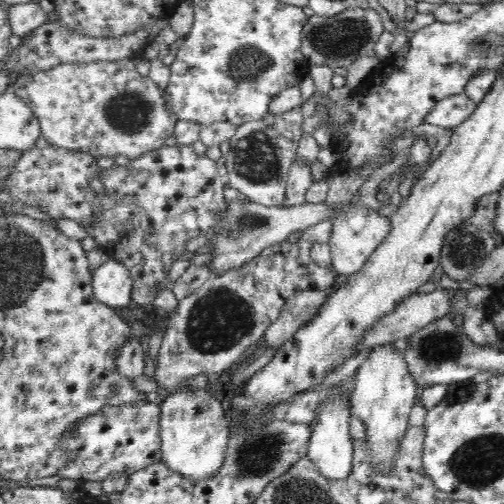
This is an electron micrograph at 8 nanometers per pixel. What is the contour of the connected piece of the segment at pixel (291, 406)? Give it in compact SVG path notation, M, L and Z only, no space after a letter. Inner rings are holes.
M309 391L298 394L293 401L280 402L274 406L273 414L277 420L285 420L290 424L306 425L316 419L316 410L320 403L320 392Z

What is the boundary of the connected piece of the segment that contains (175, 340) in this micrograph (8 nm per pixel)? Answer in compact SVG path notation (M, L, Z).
M326 219L302 231L298 242L279 242L263 250L240 270L222 277L210 276L192 294L182 299L170 322L156 358L154 380L164 393L174 392L193 376L232 371L244 350L260 344L265 330L274 322L288 298L306 290L332 290L336 276L333 266L320 267L311 259L314 242L328 243L333 219Z

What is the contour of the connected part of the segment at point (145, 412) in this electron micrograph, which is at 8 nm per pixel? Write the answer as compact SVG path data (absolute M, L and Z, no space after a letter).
M146 401L141 406L126 406L126 408L115 409L108 404L102 407L100 413L96 413L83 421L74 433L66 434L64 446L70 448L80 447L77 458L65 470L60 472L59 477L71 478L79 483L87 481L102 482L106 476L114 474L114 472L124 472L132 475L140 470L148 468L148 466L160 463L162 461L162 447L160 436L160 416L161 408L155 402Z

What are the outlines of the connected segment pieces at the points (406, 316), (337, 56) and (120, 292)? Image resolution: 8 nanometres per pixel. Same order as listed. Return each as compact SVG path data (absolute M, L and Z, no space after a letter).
M436 286L433 292L427 294L417 292L416 294L412 294L392 314L388 314L388 316L382 318L370 332L366 332L364 340L358 344L357 354L360 354L366 348L374 348L386 344L391 345L391 343L400 340L400 338L408 338L436 319L450 315L450 310L454 308L454 296L456 296L456 292L458 292L458 289Z
M353 7L336 16L310 16L302 28L300 53L307 65L312 67L348 68L358 58L374 56L374 52L384 31L380 15L375 10Z
M113 258L92 271L92 286L96 298L108 306L128 306L132 300L130 271Z

